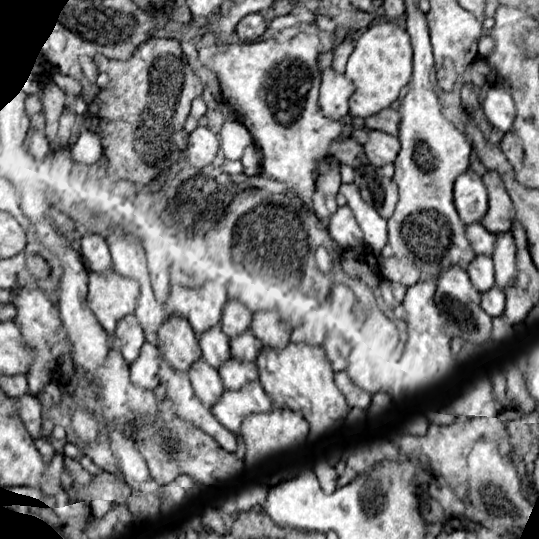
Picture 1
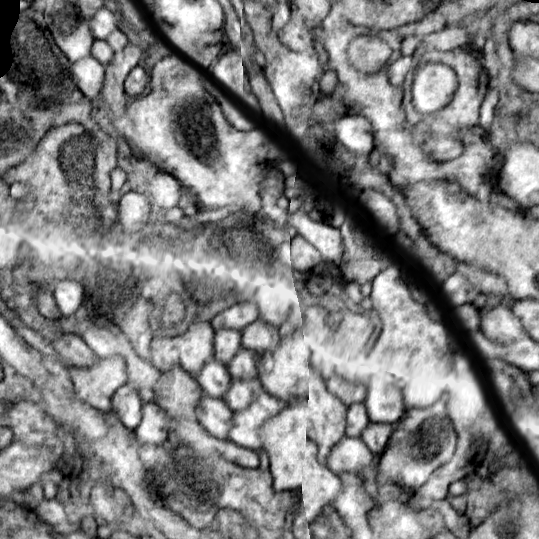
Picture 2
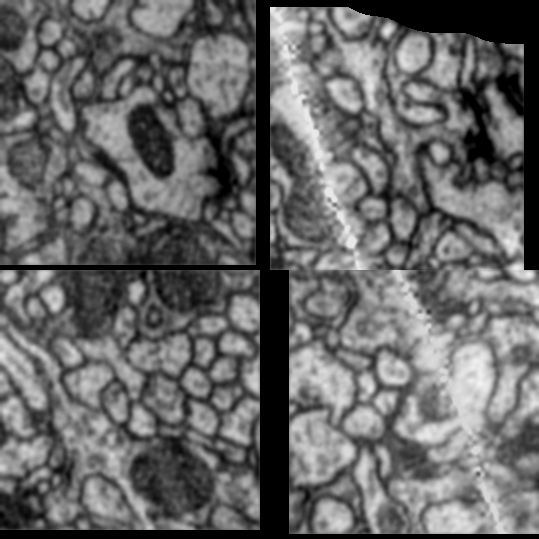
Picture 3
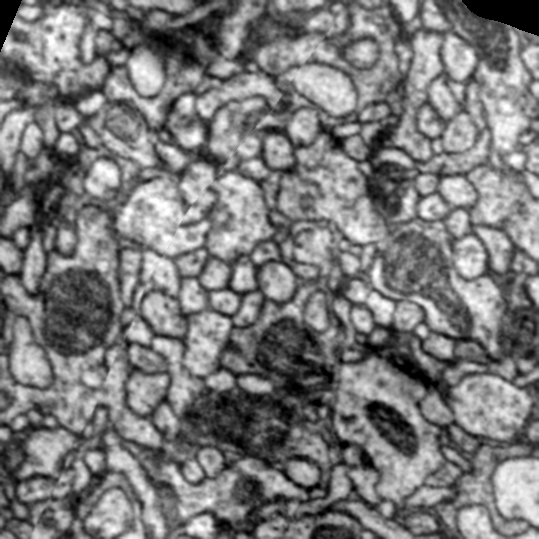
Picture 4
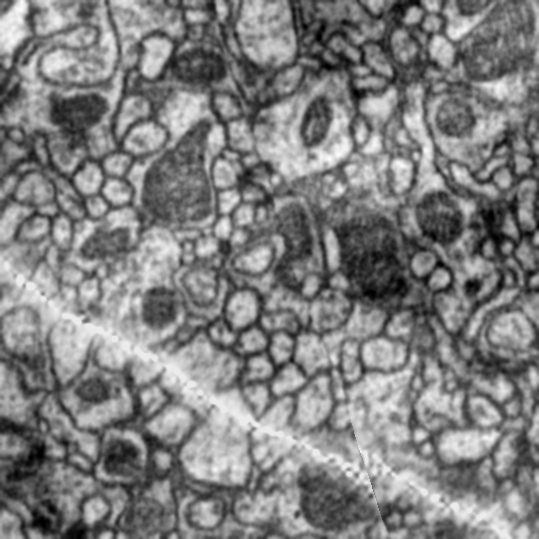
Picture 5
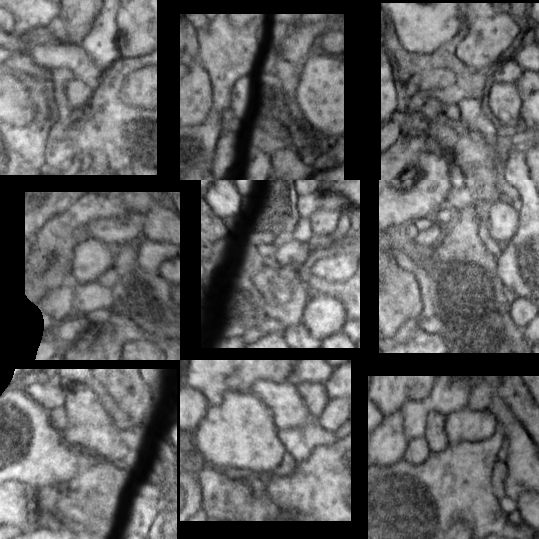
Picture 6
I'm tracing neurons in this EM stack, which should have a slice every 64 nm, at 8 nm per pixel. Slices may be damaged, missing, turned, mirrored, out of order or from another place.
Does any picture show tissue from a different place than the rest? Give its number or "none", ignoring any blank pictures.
none

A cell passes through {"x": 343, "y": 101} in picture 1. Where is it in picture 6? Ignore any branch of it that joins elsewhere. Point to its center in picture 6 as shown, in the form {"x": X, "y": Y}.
{"x": 386, "y": 137}

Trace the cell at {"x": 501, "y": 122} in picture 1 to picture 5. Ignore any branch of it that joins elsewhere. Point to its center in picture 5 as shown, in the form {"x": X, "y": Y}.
{"x": 156, "y": 50}

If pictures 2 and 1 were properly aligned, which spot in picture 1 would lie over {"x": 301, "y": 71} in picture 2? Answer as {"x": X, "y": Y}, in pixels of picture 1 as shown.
{"x": 464, "y": 28}

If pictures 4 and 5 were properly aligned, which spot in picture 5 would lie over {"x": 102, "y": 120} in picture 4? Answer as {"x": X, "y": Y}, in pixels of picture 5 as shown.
{"x": 150, "y": 538}

